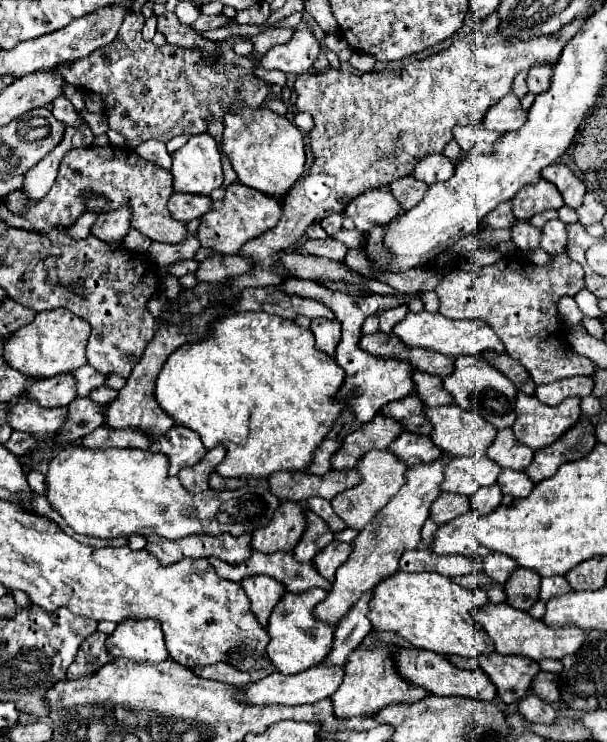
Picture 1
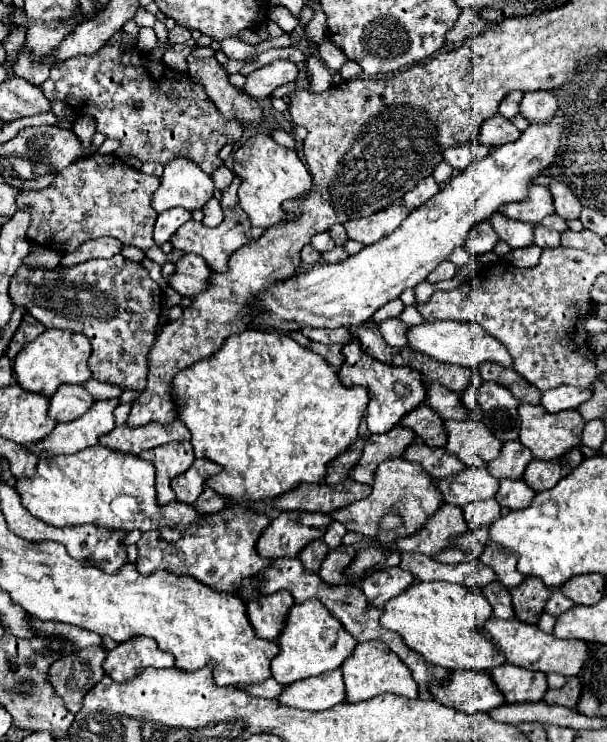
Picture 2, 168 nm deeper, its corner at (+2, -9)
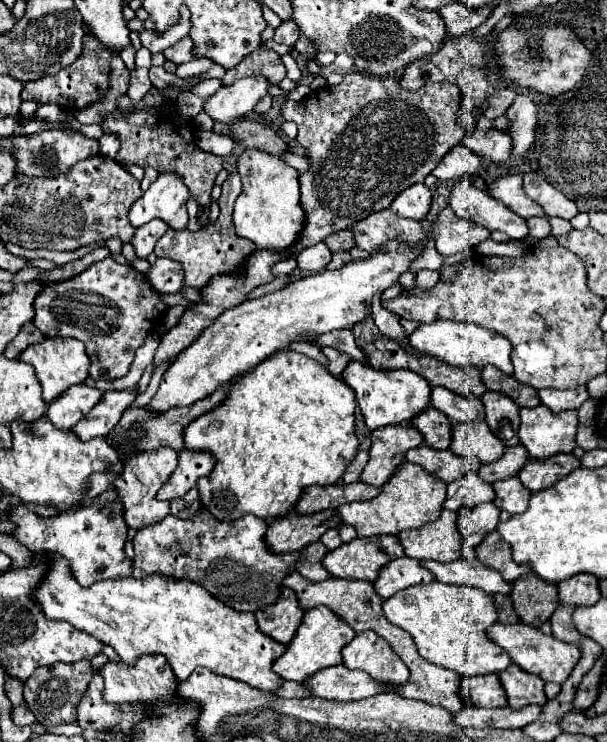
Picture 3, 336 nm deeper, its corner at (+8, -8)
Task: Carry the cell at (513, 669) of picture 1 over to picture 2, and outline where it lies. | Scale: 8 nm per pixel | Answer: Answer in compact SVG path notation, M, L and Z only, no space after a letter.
M500 665L490 672L496 685L506 697L506 703L522 703L522 701L542 701L548 691L546 675L534 673L530 669L518 665Z

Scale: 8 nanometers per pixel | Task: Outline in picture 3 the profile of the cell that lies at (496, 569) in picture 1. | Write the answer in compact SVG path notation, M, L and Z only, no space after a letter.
M498 532L488 534L480 542L480 546L476 548L476 554L478 554L478 560L484 566L498 570L506 582L514 582L516 578L520 578L526 572L530 572L530 566L516 564L512 560L512 550L510 550L510 546L506 542L502 542Z

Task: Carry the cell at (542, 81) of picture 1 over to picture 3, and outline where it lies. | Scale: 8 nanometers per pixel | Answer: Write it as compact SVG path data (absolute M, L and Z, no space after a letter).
M516 96L514 104L508 108L506 116L510 118L508 134L514 140L514 154L524 154L536 138L538 126L538 106L532 102L530 96Z

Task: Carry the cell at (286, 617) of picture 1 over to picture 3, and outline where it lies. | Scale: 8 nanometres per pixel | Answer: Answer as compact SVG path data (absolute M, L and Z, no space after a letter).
M316 606L304 612L304 618L294 634L294 638L290 640L290 644L286 646L286 652L274 662L272 670L282 678L282 680L294 680L294 682L304 682L304 678L308 678L310 674L328 668L328 666L336 666L342 664L342 656L340 650L354 638L354 630L342 622L332 610L328 610L326 606Z

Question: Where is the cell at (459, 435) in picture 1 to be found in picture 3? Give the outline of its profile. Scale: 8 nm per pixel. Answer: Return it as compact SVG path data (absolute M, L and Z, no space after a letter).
M484 422L456 424L452 430L450 450L460 456L472 456L482 464L488 464L504 454L504 444L490 432Z

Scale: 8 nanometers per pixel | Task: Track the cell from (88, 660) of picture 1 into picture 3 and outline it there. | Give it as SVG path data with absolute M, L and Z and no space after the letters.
M78 660L72 664L56 662L52 666L42 666L40 670L34 670L34 674L24 682L24 698L28 702L28 708L34 712L36 720L42 726L76 722L76 706L94 674L96 672L90 660Z

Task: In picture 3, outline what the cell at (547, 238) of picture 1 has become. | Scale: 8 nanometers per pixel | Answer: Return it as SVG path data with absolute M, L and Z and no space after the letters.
M546 216L530 218L528 220L528 228L530 228L530 236L536 238L536 240L542 240L542 238L548 238L550 236L550 224L548 224L548 218Z

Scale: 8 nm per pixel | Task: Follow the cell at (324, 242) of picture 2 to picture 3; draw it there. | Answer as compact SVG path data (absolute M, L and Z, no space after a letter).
M318 242L314 246L308 246L306 250L302 250L302 252L296 254L298 268L304 270L304 272L324 270L326 264L330 262L330 258L332 258L332 252L328 250L328 246L324 242Z

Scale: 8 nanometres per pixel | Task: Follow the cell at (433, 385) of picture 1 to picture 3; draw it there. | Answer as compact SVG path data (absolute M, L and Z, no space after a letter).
M434 386L432 388L430 404L436 410L440 410L442 414L446 414L452 424L477 421L478 412L483 412L485 415L484 406L480 398L450 394L450 390L446 390L442 386Z

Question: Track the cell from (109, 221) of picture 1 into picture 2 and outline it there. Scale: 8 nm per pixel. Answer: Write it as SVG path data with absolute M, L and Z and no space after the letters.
M112 237L92 239L88 243L84 243L80 249L76 249L74 253L62 255L60 267L74 267L74 265L90 261L90 259L108 259L108 257L118 255L120 249L122 249L122 243L112 239Z

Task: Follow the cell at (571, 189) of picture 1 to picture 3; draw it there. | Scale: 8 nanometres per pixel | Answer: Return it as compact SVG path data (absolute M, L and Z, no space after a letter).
M534 174L524 176L524 190L534 202L538 202L544 208L546 216L572 220L578 214L578 208L572 200L568 200L562 192L558 192L554 186L550 186L546 180Z

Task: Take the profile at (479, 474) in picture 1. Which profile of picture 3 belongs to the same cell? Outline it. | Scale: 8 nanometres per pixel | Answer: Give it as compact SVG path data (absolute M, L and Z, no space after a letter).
M468 472L462 478L448 484L448 498L444 502L444 508L456 512L460 506L476 506L492 500L494 500L492 484L484 482L476 472Z

